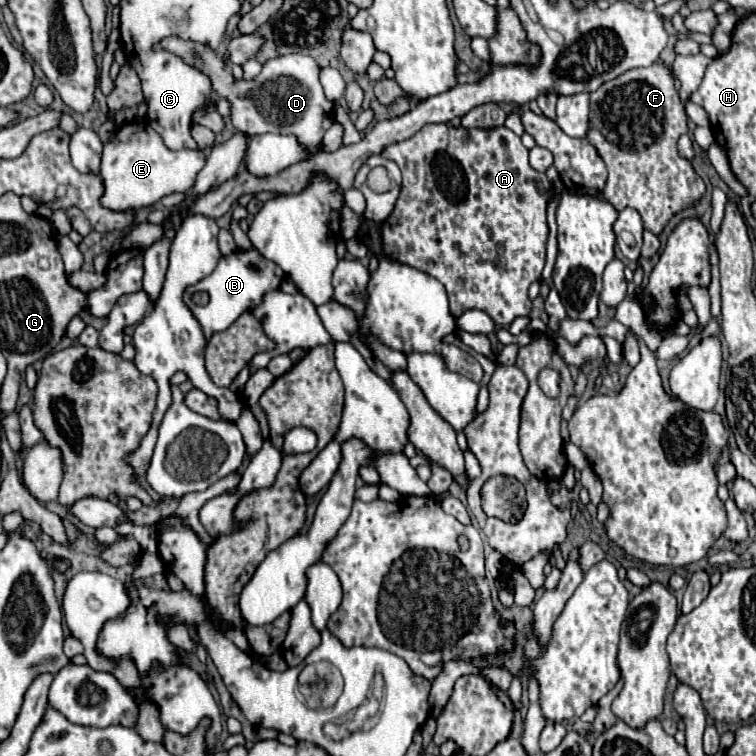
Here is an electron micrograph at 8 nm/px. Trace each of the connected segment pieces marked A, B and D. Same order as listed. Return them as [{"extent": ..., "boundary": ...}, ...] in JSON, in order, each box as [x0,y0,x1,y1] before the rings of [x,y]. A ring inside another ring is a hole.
[{"extent":[382,123,550,327],"boundary":[[[450,123],[424,125],[414,137],[392,143],[382,157],[394,161],[402,171],[402,191],[392,215],[382,225],[384,253],[388,259],[416,267],[436,277],[448,291],[450,313],[454,317],[470,309],[480,309],[500,327],[508,327],[514,317],[528,315],[532,301],[528,287],[540,281],[544,249],[548,237],[546,205],[550,181],[528,163],[528,149],[508,127],[462,129]]]},{"extent":[184,249,284,339],"boundary":[[[256,249],[236,251],[236,253],[222,257],[218,267],[208,277],[204,277],[200,283],[188,287],[184,293],[184,301],[192,309],[196,319],[200,321],[206,339],[210,339],[212,333],[228,329],[244,311],[252,311],[256,305],[260,305],[264,293],[280,287],[282,277],[284,277],[284,271],[276,263],[264,259]],[[250,267],[256,267],[256,269],[250,269]],[[200,291],[206,291],[210,295],[210,301],[206,305],[196,305],[192,299],[192,295]]]},{"extent":[158,37,334,153],"boundary":[[[166,37],[158,45],[158,49],[166,49],[186,63],[198,67],[212,79],[212,87],[220,97],[226,97],[232,103],[232,123],[242,133],[280,133],[280,135],[296,135],[298,143],[308,151],[316,153],[320,149],[322,135],[334,121],[334,101],[326,99],[322,83],[318,79],[320,67],[312,57],[306,55],[282,55],[270,59],[260,75],[252,81],[234,81],[232,73],[224,67],[222,57],[208,47],[192,41],[184,41],[180,37]]]}]

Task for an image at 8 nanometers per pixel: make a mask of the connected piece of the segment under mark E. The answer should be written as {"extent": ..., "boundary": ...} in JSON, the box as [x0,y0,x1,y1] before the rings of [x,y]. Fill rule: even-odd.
{"extent":[100,123,204,211],"boundary":[[[126,123],[120,129],[116,129],[116,137],[104,145],[104,153],[102,153],[102,167],[100,167],[100,175],[104,179],[104,197],[102,197],[102,205],[112,209],[112,211],[126,211],[126,209],[140,209],[146,205],[154,205],[158,203],[162,197],[170,195],[170,193],[188,193],[194,185],[194,179],[198,175],[198,171],[204,167],[204,153],[202,151],[192,151],[192,149],[182,149],[182,151],[172,151],[164,145],[162,137],[158,133],[154,133],[154,129],[150,129],[148,123]]]}

